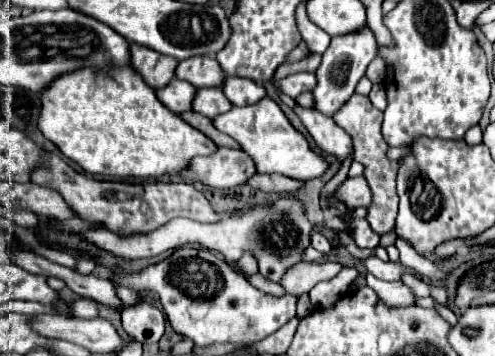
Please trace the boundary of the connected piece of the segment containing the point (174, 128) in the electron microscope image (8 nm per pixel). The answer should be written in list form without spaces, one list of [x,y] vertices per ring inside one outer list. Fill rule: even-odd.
[[[113,67],[109,73],[93,73],[81,69],[63,75],[43,91],[43,111],[39,119],[41,133],[53,141],[65,157],[79,163],[83,171],[91,175],[101,175],[107,179],[159,179],[163,175],[181,173],[189,167],[191,159],[197,155],[213,155],[217,145],[185,123],[179,115],[169,111],[157,97],[155,91],[133,71],[133,67]]]

